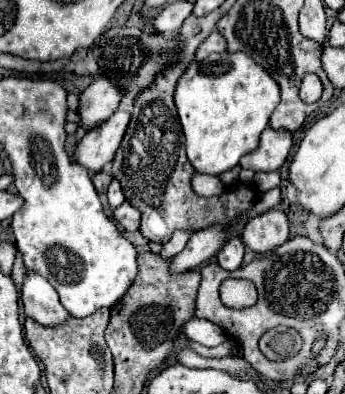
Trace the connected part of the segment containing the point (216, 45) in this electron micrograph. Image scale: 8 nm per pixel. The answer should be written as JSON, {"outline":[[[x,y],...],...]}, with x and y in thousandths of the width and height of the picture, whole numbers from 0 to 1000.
{"outline":[[[617,76],[617,81],[600,91],[600,102],[588,102],[588,112],[571,122],[565,147],[571,147],[571,152],[588,152],[588,147],[600,147],[600,142],[617,137],[617,132],[652,132],[652,127],[658,127],[652,96],[646,96],[629,76]]]}

